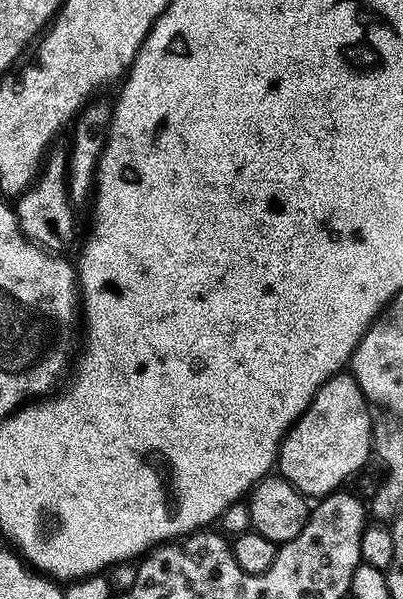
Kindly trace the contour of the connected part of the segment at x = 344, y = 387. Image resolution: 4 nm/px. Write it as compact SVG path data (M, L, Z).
M338 373L327 380L317 390L311 405L297 418L293 428L285 435L281 442L281 449L277 453L276 470L282 479L296 487L306 497L324 497L332 495L334 491L344 488L354 475L370 462L373 449L374 416L369 416L371 404L365 394L359 389L355 377L351 373Z

